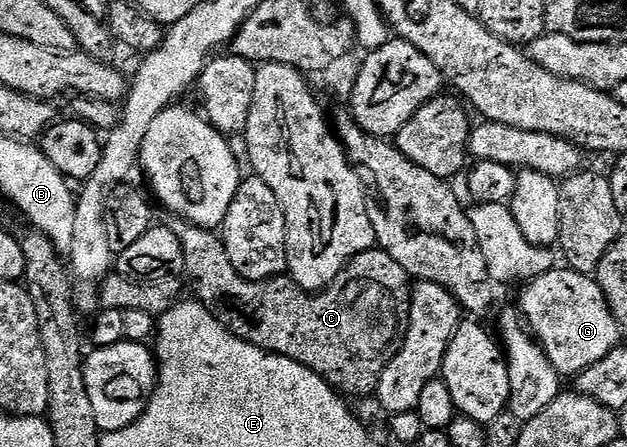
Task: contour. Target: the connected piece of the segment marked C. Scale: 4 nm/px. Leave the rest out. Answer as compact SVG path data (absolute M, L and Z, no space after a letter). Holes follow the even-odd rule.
M173 217L170 220L167 226L179 239L179 245L183 245L184 274L189 275L190 281L193 282L193 287L197 290L196 298L222 325L229 328L231 334L238 335L240 339L255 345L260 351L269 351L272 355L282 355L299 361L304 367L310 367L338 392L369 396L376 392L387 356L395 340L402 334L403 324L409 314L411 277L403 269L403 265L399 265L399 261L395 261L380 249L364 251L349 261L345 270L339 273L339 277L330 287L310 293L301 290L288 277L267 279L264 283L243 278L229 263L225 244L216 230L197 227L186 219ZM353 359L357 359L357 363L365 363L365 367L369 367L369 359L373 359L373 371L369 371L369 379L353 383L353 379L345 375L345 367L353 371Z

